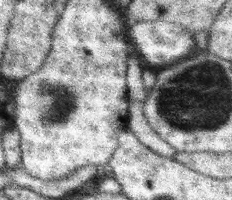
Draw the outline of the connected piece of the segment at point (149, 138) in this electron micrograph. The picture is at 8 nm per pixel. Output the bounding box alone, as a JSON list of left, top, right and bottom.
[126,101,178,159]

